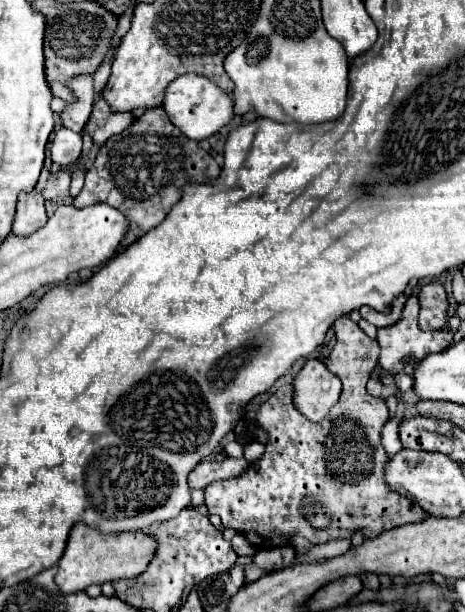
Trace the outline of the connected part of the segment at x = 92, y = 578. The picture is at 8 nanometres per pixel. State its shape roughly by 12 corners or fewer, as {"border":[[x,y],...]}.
{"border":[[77,522],[55,576],[63,592],[143,574],[157,542],[143,530]]}

